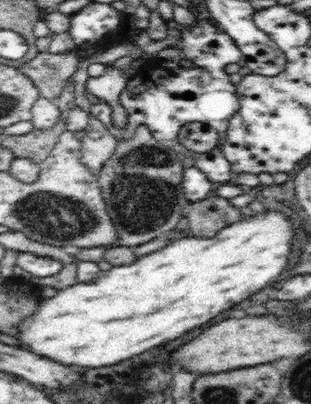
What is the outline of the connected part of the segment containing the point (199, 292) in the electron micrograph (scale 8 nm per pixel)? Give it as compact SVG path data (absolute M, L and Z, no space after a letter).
M266 211L223 228L215 238L189 236L174 240L132 263L99 271L93 280L62 288L55 296L39 301L35 312L18 324L16 337L21 340L21 348L65 366L99 368L117 364L203 326L223 310L265 288L285 270L293 236L295 226L288 218L279 212Z

